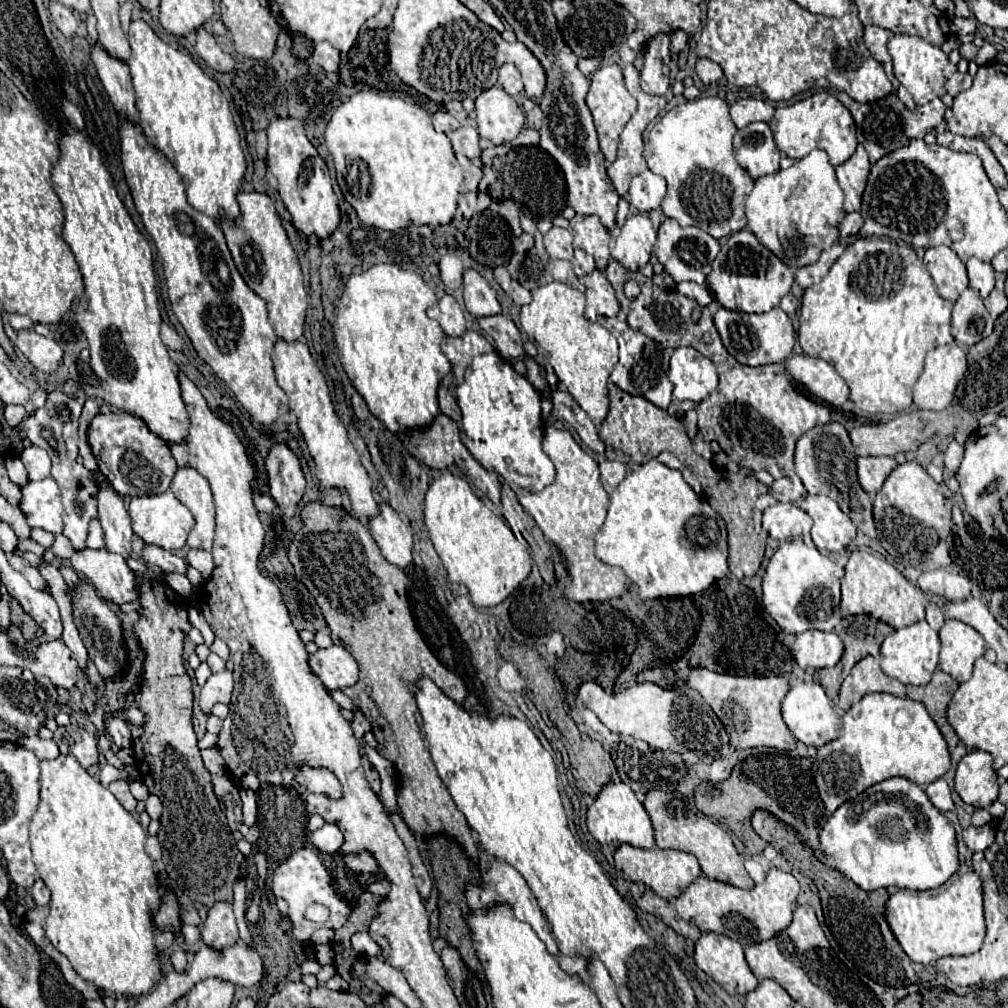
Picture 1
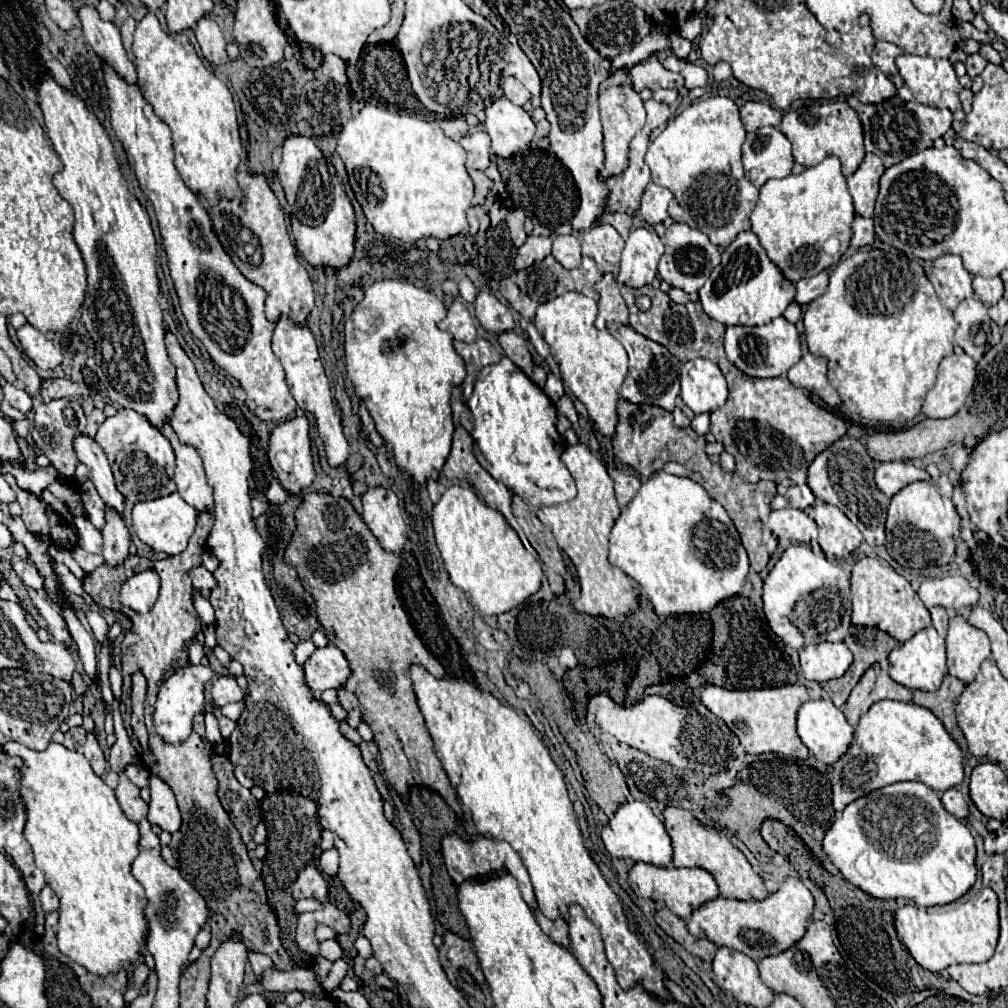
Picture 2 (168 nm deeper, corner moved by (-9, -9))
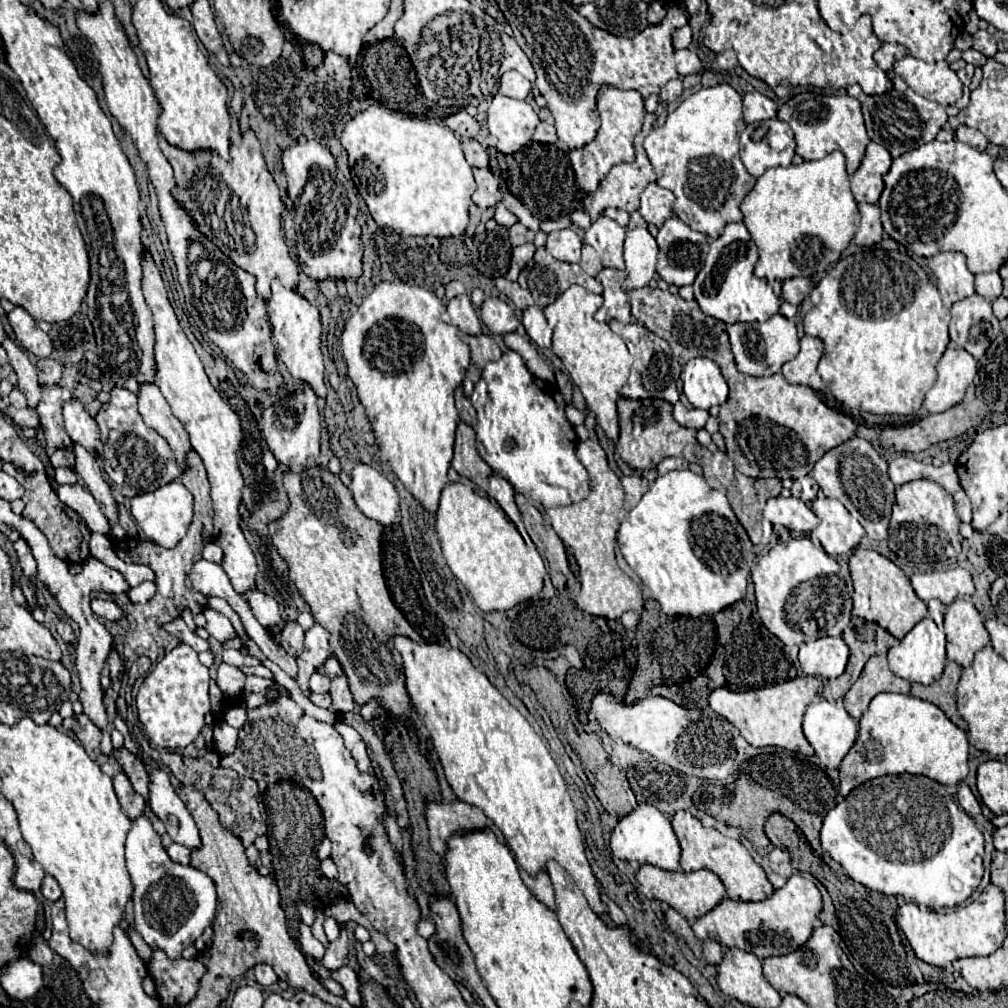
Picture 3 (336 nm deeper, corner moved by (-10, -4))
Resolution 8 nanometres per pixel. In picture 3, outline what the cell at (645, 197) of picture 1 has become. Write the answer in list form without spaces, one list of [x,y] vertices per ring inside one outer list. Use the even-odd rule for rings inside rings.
[[[651,183],[641,193],[639,213],[647,223],[651,223],[655,227],[661,227],[673,215],[673,211],[671,211],[673,201],[675,201],[675,195],[669,189],[663,189],[657,183]]]

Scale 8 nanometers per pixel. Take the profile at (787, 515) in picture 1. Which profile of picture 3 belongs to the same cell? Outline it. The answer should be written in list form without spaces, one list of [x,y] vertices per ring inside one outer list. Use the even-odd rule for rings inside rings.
[[[779,495],[779,497],[767,499],[763,517],[769,519],[773,525],[787,527],[795,535],[801,535],[801,533],[807,535],[819,525],[817,515],[797,497],[781,497]]]

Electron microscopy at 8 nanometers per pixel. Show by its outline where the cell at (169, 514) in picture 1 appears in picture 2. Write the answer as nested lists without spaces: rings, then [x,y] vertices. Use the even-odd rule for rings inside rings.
[[[178,492],[164,496],[164,498],[156,498],[152,502],[138,502],[132,508],[132,524],[136,530],[136,536],[148,544],[152,550],[156,552],[164,552],[168,556],[176,556],[180,552],[184,552],[184,548],[188,546],[188,540],[196,528],[196,520],[198,520],[198,512],[186,504]]]

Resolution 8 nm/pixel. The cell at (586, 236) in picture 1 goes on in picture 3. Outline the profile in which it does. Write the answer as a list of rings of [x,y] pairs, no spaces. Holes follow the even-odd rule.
[[[601,215],[595,223],[591,223],[591,227],[585,229],[583,237],[583,243],[591,245],[599,253],[603,267],[615,267],[615,269],[625,267],[623,241],[625,241],[625,229],[605,215]]]

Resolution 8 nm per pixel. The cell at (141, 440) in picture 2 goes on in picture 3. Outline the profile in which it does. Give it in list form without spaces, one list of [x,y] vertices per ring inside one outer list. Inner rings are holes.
[[[113,387],[111,399],[99,409],[97,427],[101,431],[103,443],[103,469],[111,481],[111,485],[123,497],[135,497],[141,493],[155,491],[171,481],[175,481],[181,471],[177,467],[175,455],[167,441],[153,429],[145,427],[139,411],[137,411],[137,395],[125,387]]]

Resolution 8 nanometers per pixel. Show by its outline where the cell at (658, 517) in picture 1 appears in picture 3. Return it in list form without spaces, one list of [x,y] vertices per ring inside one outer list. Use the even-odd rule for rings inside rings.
[[[689,469],[685,471],[669,471],[667,475],[661,475],[653,481],[651,489],[643,495],[643,499],[639,501],[637,507],[633,507],[627,515],[627,519],[621,523],[619,531],[617,531],[617,541],[619,541],[619,547],[621,547],[621,553],[625,557],[625,561],[629,563],[629,567],[637,573],[637,577],[643,581],[643,585],[649,587],[651,595],[655,601],[659,601],[661,609],[665,615],[691,615],[691,617],[701,617],[701,615],[713,615],[717,611],[723,611],[725,607],[745,599],[745,589],[747,589],[747,583],[749,583],[749,571],[751,571],[751,565],[755,561],[755,555],[753,555],[753,545],[747,537],[747,531],[743,529],[743,525],[739,523],[739,519],[735,517],[731,505],[727,503],[727,497],[715,489],[711,489],[707,485],[707,481],[701,477],[701,475],[695,475],[691,473]]]

